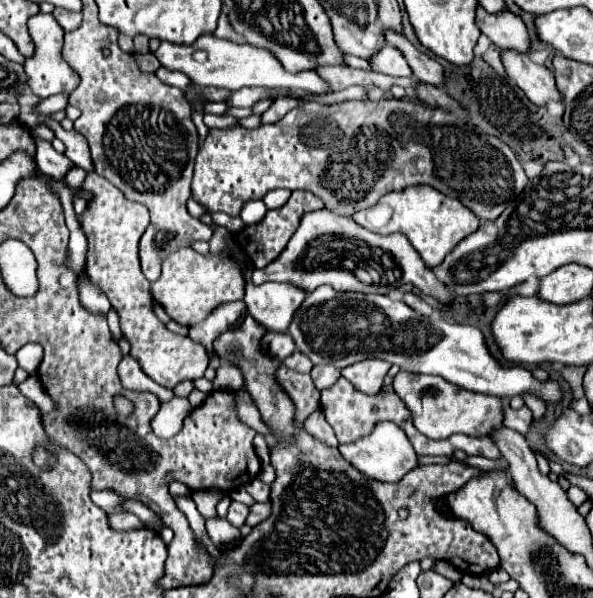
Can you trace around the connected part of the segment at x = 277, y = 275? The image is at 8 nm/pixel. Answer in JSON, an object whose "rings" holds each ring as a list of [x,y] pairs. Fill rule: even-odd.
{"rings":[[[327,209],[303,215],[299,229],[293,233],[285,251],[269,263],[265,269],[255,269],[253,283],[261,285],[267,281],[291,283],[303,291],[313,291],[319,285],[331,285],[337,291],[361,291],[361,293],[389,293],[403,283],[413,283],[427,295],[437,297],[443,303],[451,301],[447,287],[437,275],[425,265],[421,255],[413,249],[409,239],[401,233],[377,235],[357,225],[351,217],[335,215]],[[355,269],[367,269],[373,273],[373,283],[365,285],[355,277]]]}

